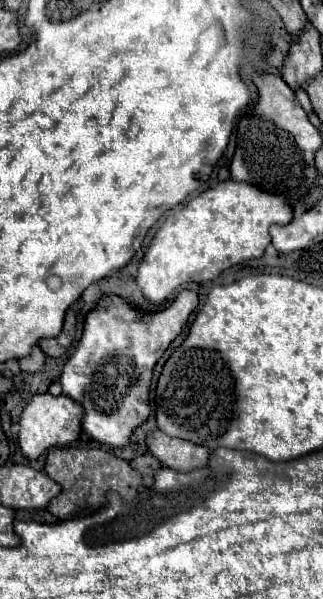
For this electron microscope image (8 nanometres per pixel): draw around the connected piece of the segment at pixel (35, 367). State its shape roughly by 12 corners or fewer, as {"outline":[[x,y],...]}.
{"outline":[[34,346],[28,358],[18,360],[22,372],[36,374],[44,366],[44,352]]}

